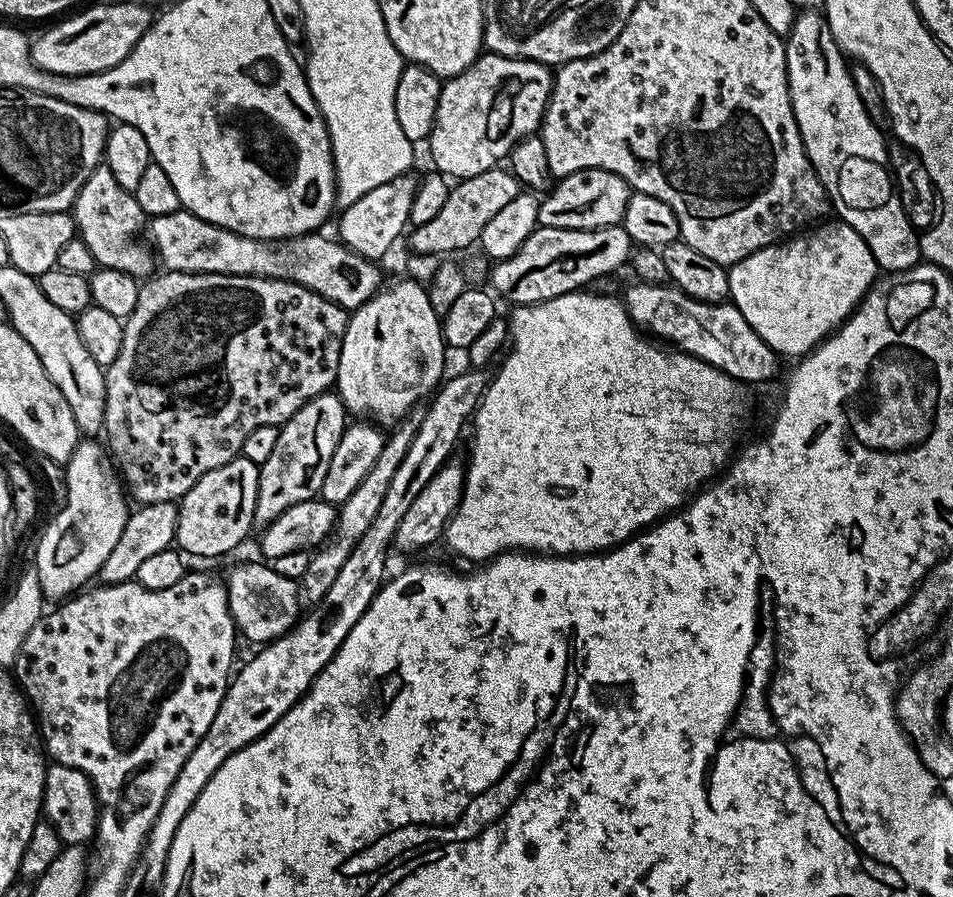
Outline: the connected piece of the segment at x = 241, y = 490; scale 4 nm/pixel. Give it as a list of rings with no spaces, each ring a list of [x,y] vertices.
[[[241,454],[218,470],[202,474],[178,501],[175,547],[189,557],[224,556],[234,551],[254,528],[259,472],[260,465]]]

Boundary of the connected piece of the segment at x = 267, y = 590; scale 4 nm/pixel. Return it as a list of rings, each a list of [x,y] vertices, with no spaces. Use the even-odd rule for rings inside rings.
[[[267,563],[236,564],[226,575],[228,613],[236,623],[237,633],[255,646],[265,646],[286,635],[301,619],[302,588],[285,576],[277,576]]]

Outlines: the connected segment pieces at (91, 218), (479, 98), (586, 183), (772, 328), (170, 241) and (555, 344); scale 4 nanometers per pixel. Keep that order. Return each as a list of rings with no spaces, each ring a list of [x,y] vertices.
[[[107,166],[95,168],[90,174],[90,178],[86,178],[75,204],[70,209],[70,215],[76,221],[78,240],[84,243],[85,250],[97,260],[100,268],[122,270],[122,274],[130,274],[137,278],[147,278],[157,271],[158,260],[153,249],[148,244],[147,246],[140,244],[139,238],[136,237],[146,228],[146,217],[142,206],[138,206],[135,192],[128,192],[122,186],[118,186],[118,178],[114,178],[114,174],[110,174]]]
[[[485,51],[462,74],[447,77],[440,85],[438,110],[434,114],[434,126],[429,134],[426,147],[432,155],[435,171],[459,182],[474,178],[486,170],[497,167],[512,155],[512,147],[527,136],[539,133],[544,123],[544,111],[552,93],[553,69],[537,60],[518,60],[514,56],[499,56]]]
[[[583,168],[569,176],[559,177],[551,185],[548,194],[545,200],[539,201],[539,227],[611,228],[621,223],[626,214],[627,200],[630,199],[633,191],[624,179],[610,170]]]
[[[832,218],[803,234],[751,252],[737,264],[731,265],[728,268],[728,294],[731,303],[742,310],[742,318],[746,318],[746,322],[750,322],[756,333],[781,357],[803,358],[855,312],[877,279],[876,259],[874,254],[870,254],[870,246],[866,246],[862,234],[843,220]]]
[[[183,210],[174,214],[155,216],[151,219],[148,232],[152,234],[153,247],[161,265],[167,271],[194,273],[230,273],[233,276],[265,276],[268,279],[292,280],[295,284],[306,286],[314,293],[332,301],[337,307],[353,312],[365,302],[370,301],[381,291],[382,272],[380,266],[357,252],[350,251],[333,237],[326,238],[323,233],[308,233],[290,240],[256,240],[228,231],[217,224],[206,222],[192,212]]]
[[[577,290],[543,300],[540,304],[516,306],[511,310],[510,348],[513,352],[509,351],[503,357],[500,373],[495,373],[475,410],[476,445],[472,448],[472,464],[470,460],[466,468],[464,497],[443,534],[443,539],[448,540],[454,551],[468,560],[480,560],[476,562],[487,562],[513,550],[550,556],[587,556],[607,552],[683,508],[689,497],[701,491],[733,459],[736,431],[740,428],[740,419],[748,412],[745,385],[698,358],[685,352],[665,350],[645,338],[617,297],[615,300],[612,296],[591,296],[588,290]]]

